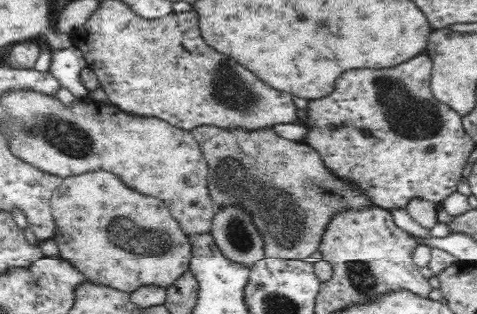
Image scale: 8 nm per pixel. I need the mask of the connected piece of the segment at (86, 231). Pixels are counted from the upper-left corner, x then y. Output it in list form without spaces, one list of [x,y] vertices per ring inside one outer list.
[[[88,171],[63,178],[54,190],[51,212],[60,259],[74,265],[87,281],[132,293],[144,285],[166,288],[189,271],[189,237],[163,201],[138,194],[109,171]]]

